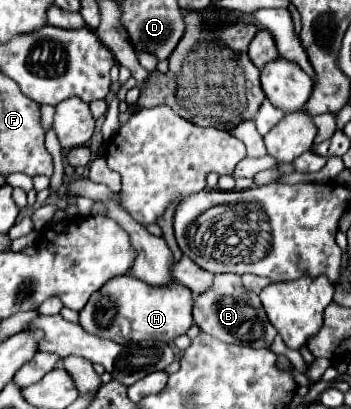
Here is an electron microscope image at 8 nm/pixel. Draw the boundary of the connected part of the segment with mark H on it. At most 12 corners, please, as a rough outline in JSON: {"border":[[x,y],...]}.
{"border":[[117,276],[79,312],[117,344],[169,344],[191,328],[193,294]]}

